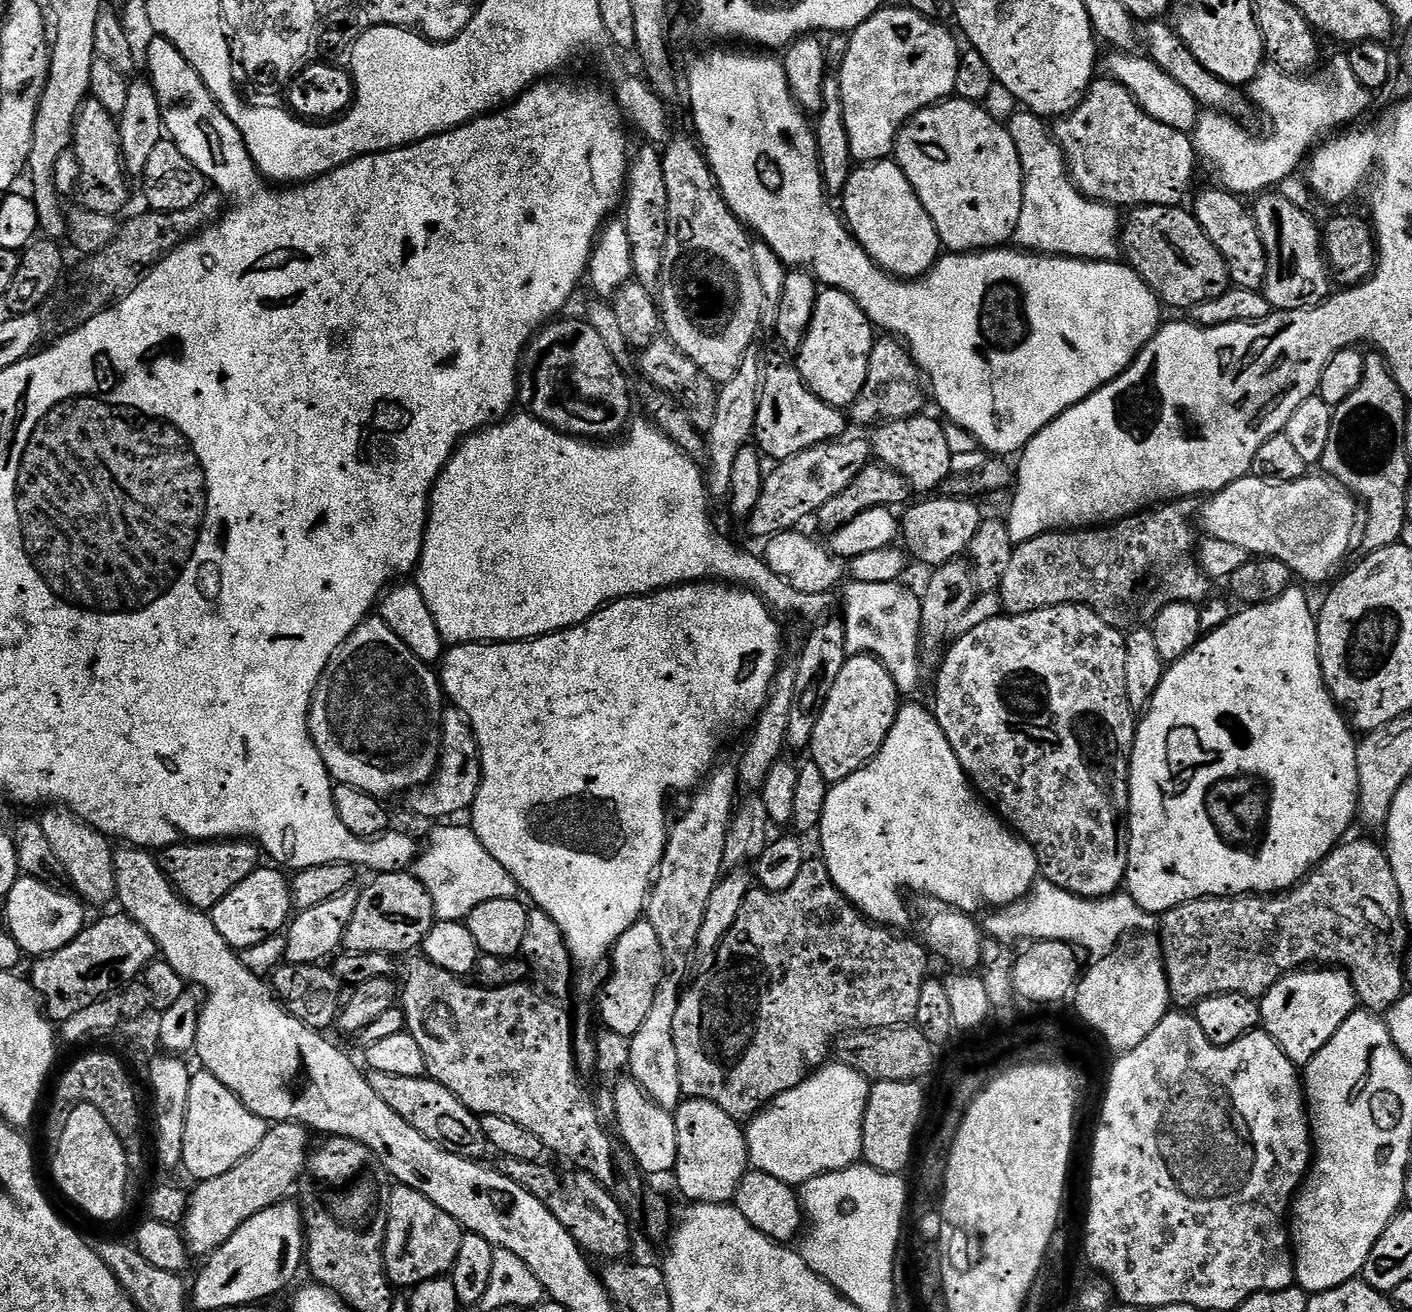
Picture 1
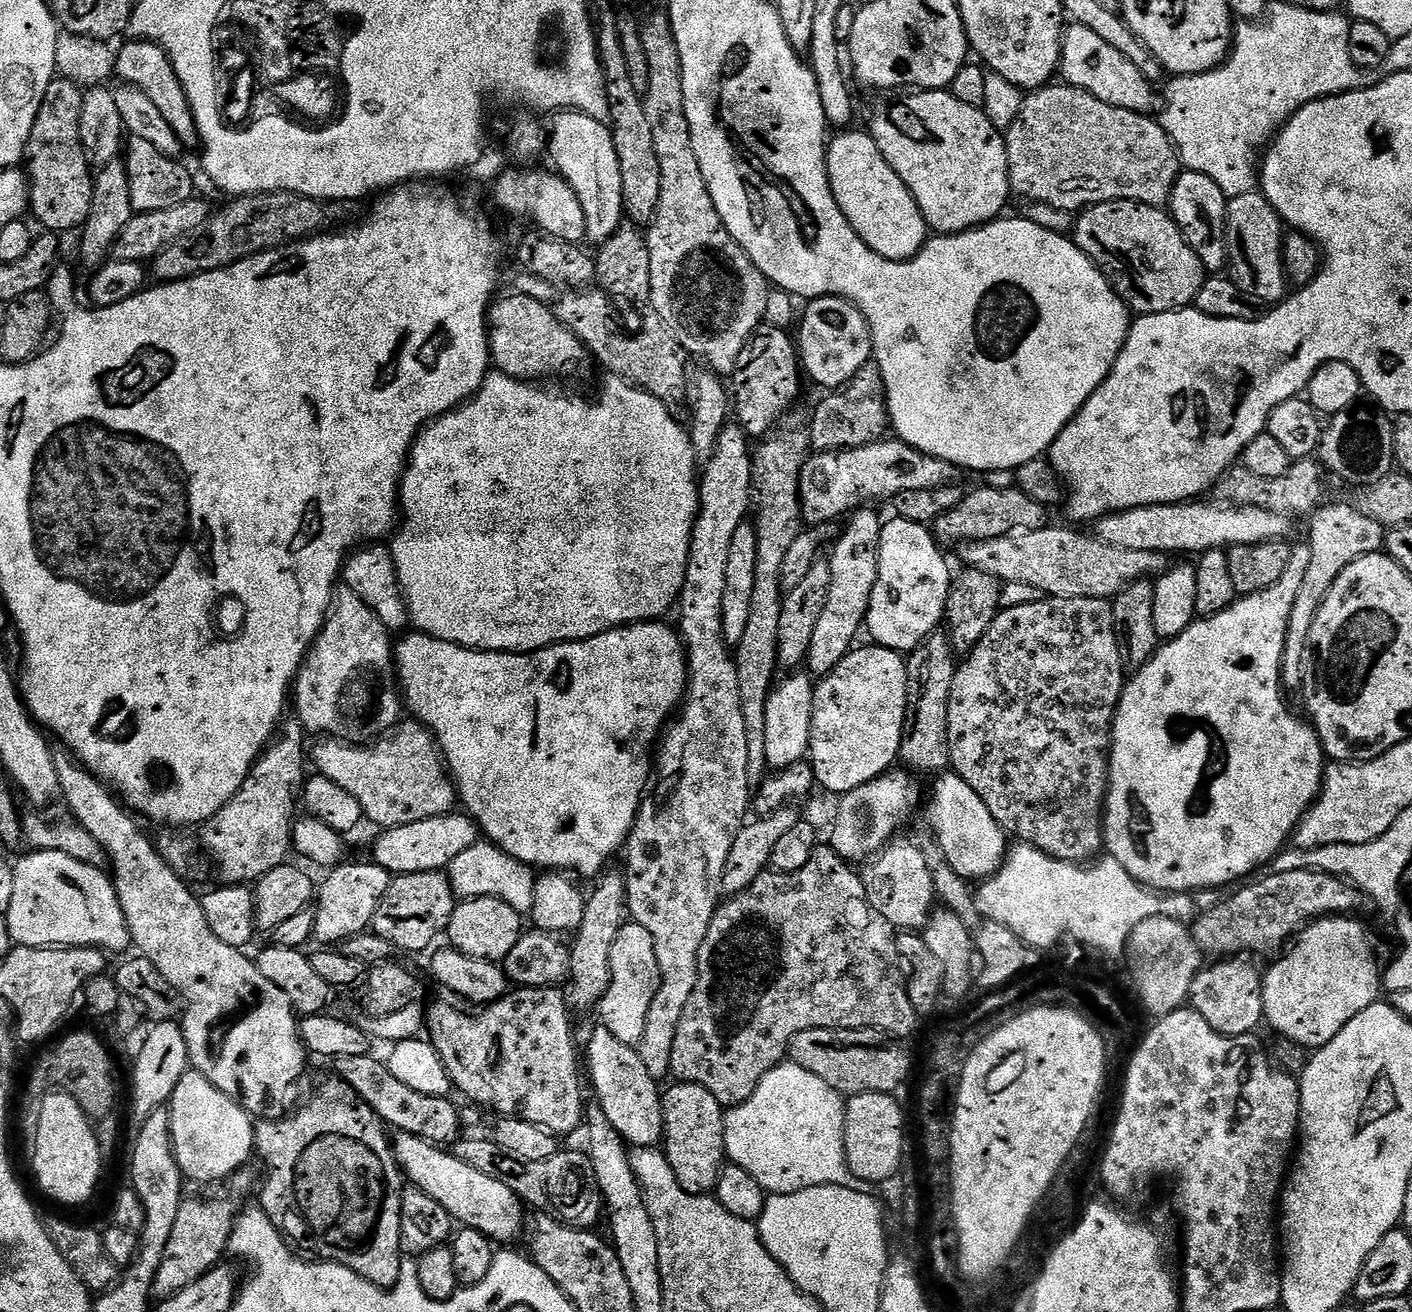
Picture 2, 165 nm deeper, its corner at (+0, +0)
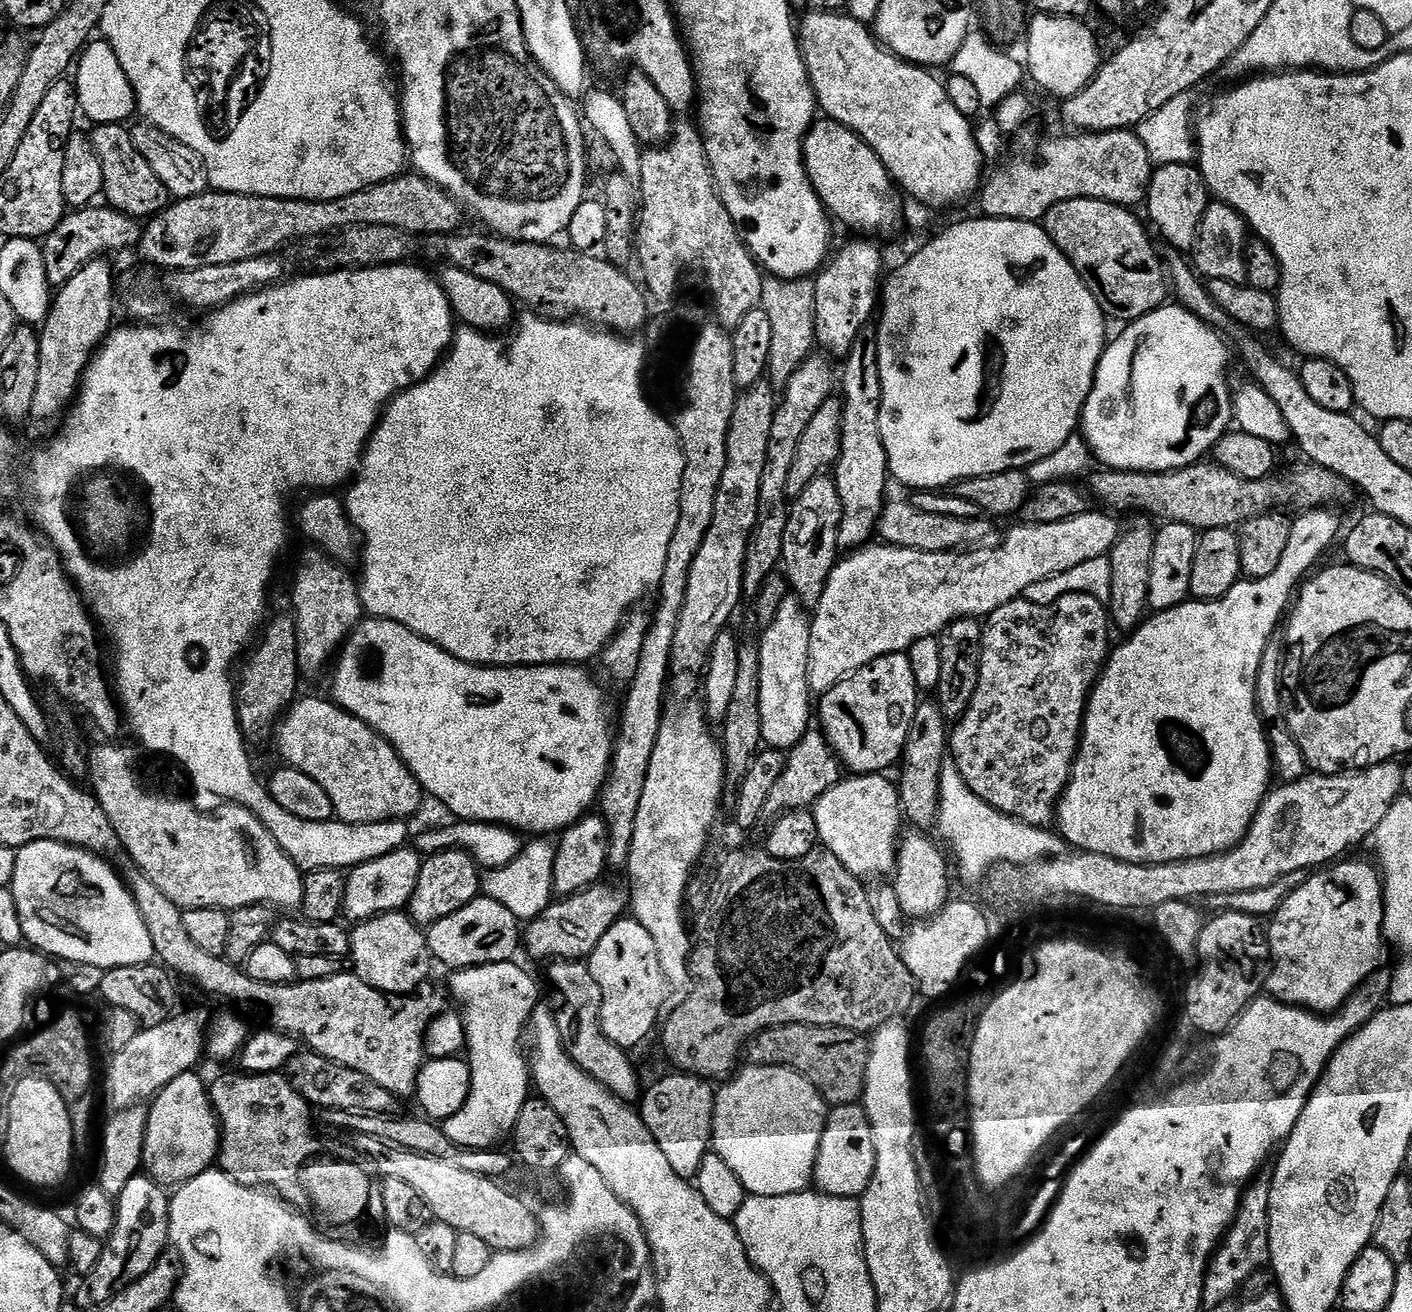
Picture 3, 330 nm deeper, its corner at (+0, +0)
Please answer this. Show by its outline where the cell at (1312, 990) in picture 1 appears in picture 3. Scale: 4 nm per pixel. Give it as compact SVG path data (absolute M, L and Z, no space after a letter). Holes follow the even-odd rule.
M1344 858L1339 862L1333 863L1331 866L1325 866L1315 874L1309 875L1302 886L1298 886L1298 890L1291 892L1282 903L1276 915L1271 917L1270 923L1267 925L1266 935L1268 937L1268 950L1270 953L1270 971L1268 974L1268 983L1266 992L1271 999L1281 1000L1284 1004L1292 1004L1295 1008L1307 1008L1310 1012L1317 1014L1331 1014L1337 1008L1342 1008L1355 992L1368 983L1373 976L1381 971L1380 968L1380 951L1386 948L1384 939L1384 885L1382 877L1375 863L1367 864L1364 860L1348 860L1352 858Z

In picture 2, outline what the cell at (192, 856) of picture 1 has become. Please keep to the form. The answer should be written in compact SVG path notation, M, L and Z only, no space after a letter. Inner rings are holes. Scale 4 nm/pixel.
M294 718L287 719L280 728L280 733L275 737L262 752L249 770L247 778L242 782L240 789L218 810L210 819L199 825L200 840L199 847L208 855L210 863L216 867L216 876L221 885L230 884L251 885L253 882L269 874L270 870L280 867L289 859L288 851L293 851L292 829L297 819L296 806L298 810L297 792L303 789L306 781L304 774L304 760L306 764L306 744L303 740L306 733Z

